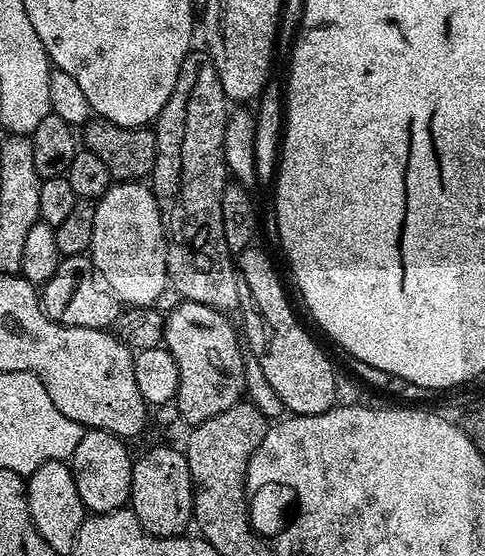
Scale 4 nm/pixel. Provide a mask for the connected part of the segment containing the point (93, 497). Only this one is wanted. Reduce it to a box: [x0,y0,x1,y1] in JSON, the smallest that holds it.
[69,429,133,514]

